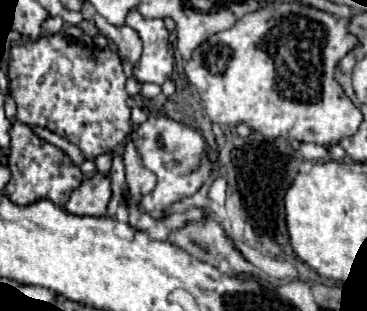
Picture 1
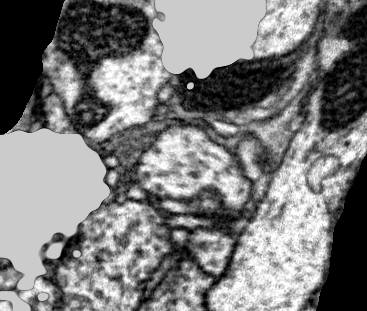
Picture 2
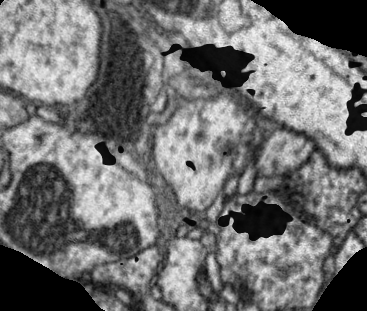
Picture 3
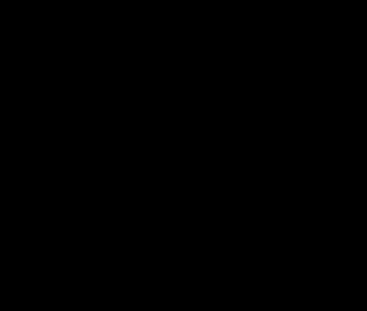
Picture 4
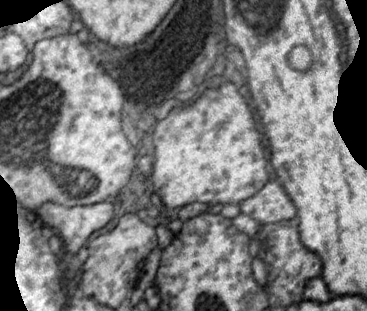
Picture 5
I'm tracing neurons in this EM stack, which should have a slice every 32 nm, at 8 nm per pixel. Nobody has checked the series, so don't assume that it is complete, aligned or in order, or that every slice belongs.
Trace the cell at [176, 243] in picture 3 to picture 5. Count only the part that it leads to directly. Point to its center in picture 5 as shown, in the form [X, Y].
[108, 277]

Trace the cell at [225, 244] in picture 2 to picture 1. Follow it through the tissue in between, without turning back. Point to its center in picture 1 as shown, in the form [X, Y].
[91, 197]

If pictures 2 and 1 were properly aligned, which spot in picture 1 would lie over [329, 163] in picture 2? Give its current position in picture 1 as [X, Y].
[193, 310]

